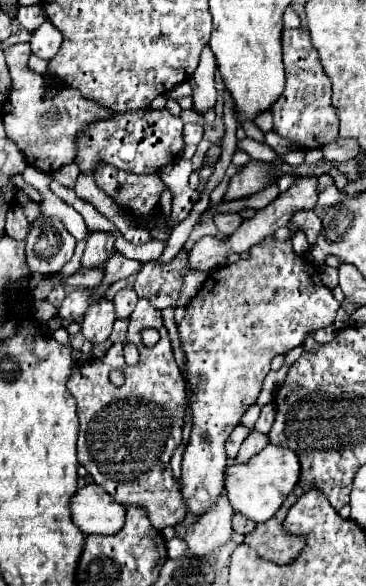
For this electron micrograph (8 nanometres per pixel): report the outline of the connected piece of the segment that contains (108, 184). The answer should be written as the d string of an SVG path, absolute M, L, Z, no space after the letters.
M99 163L93 175L99 189L109 189L105 193L111 195L117 205L127 207L127 211L143 221L153 219L159 209L159 199L167 189L157 173L133 175L105 163Z

